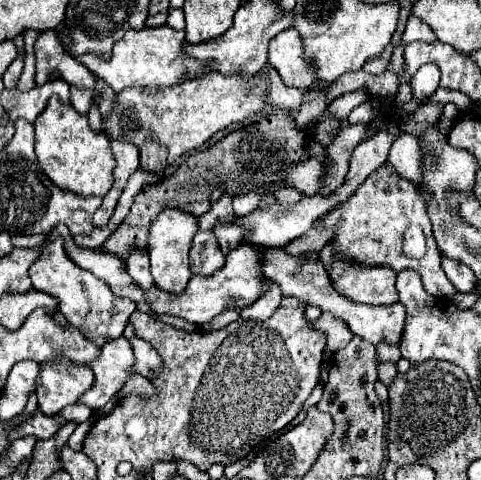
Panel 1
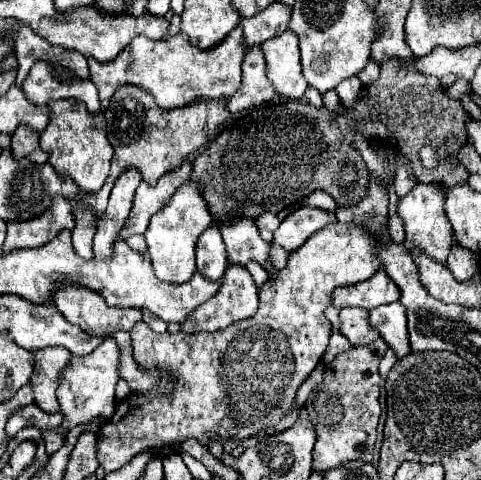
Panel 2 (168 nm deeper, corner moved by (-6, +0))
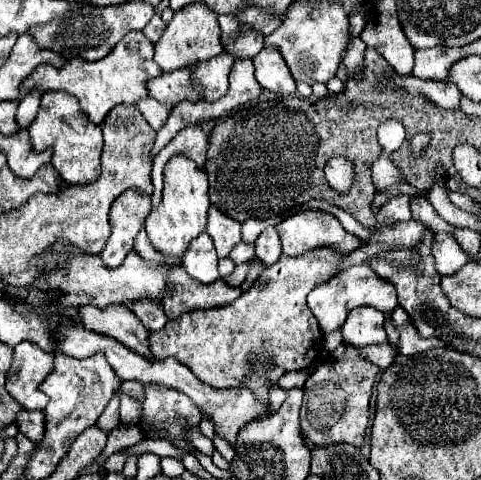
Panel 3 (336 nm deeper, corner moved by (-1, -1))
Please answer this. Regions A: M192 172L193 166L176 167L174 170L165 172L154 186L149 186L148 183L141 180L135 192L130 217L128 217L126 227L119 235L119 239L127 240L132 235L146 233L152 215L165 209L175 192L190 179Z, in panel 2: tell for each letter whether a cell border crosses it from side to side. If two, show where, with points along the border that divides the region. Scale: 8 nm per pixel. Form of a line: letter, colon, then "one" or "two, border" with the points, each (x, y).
A: one

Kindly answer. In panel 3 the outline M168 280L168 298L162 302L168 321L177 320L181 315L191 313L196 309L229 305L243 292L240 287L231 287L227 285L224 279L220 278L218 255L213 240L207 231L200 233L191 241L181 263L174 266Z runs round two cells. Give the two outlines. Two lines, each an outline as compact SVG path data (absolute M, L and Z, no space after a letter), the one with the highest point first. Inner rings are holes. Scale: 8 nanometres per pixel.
M207 231L200 233L191 241L185 255L183 255L181 264L185 272L200 284L218 281L220 278L218 255Z
M181 263L174 266L168 280L168 298L162 302L168 321L177 320L196 309L229 305L243 292L240 287L227 285L222 278L217 282L200 284L185 272Z

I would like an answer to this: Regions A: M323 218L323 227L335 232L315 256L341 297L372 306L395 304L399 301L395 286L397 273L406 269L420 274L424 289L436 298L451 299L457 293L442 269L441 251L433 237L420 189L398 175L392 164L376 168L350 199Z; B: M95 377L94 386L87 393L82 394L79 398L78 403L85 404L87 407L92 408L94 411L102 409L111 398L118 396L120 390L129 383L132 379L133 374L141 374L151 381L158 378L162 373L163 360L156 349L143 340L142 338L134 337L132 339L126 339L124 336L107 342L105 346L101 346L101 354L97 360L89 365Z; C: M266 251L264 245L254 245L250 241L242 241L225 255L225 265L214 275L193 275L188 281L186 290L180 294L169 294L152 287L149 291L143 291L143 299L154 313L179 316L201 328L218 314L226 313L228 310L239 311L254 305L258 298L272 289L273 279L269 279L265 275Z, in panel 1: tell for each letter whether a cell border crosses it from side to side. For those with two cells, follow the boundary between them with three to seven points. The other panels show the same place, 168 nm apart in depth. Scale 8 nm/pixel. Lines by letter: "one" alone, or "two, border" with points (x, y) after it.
A: two, border (331, 241), (334, 250), (346, 258), (369, 265), (387, 264), (397, 272)
B: two, border (130, 339), (129, 342), (135, 359), (132, 369), (135, 372)
C: one

